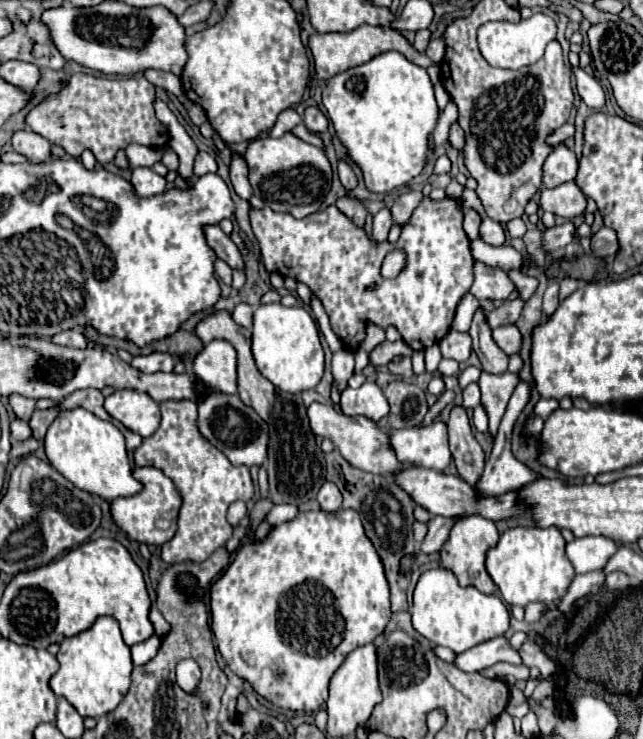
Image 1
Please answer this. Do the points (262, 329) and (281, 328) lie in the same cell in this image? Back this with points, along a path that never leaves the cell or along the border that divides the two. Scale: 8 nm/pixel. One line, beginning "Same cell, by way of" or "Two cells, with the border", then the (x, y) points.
Same cell, by way of (269, 332)

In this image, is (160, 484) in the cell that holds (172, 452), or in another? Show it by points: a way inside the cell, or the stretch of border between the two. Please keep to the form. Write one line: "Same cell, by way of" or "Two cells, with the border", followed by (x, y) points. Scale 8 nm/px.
Two cells, with the border (133, 465), (136, 467), (155, 467), (160, 469), (166, 477), (173, 481), (178, 493), (182, 496), (177, 531), (172, 538)

